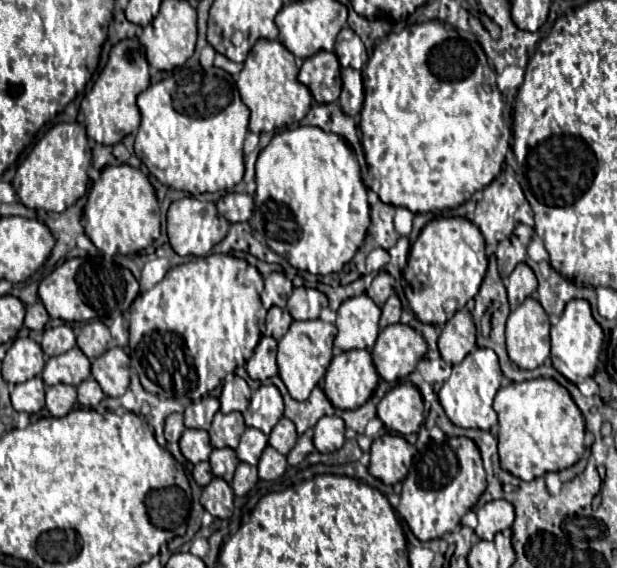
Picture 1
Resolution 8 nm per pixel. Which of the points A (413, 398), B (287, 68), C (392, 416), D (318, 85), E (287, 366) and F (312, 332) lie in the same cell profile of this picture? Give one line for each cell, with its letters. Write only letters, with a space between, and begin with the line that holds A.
A C
B
D
E F

